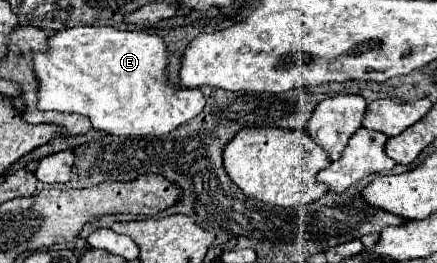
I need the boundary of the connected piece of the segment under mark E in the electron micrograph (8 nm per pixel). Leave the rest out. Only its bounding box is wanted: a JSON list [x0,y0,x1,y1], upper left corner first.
[34,26,206,136]

